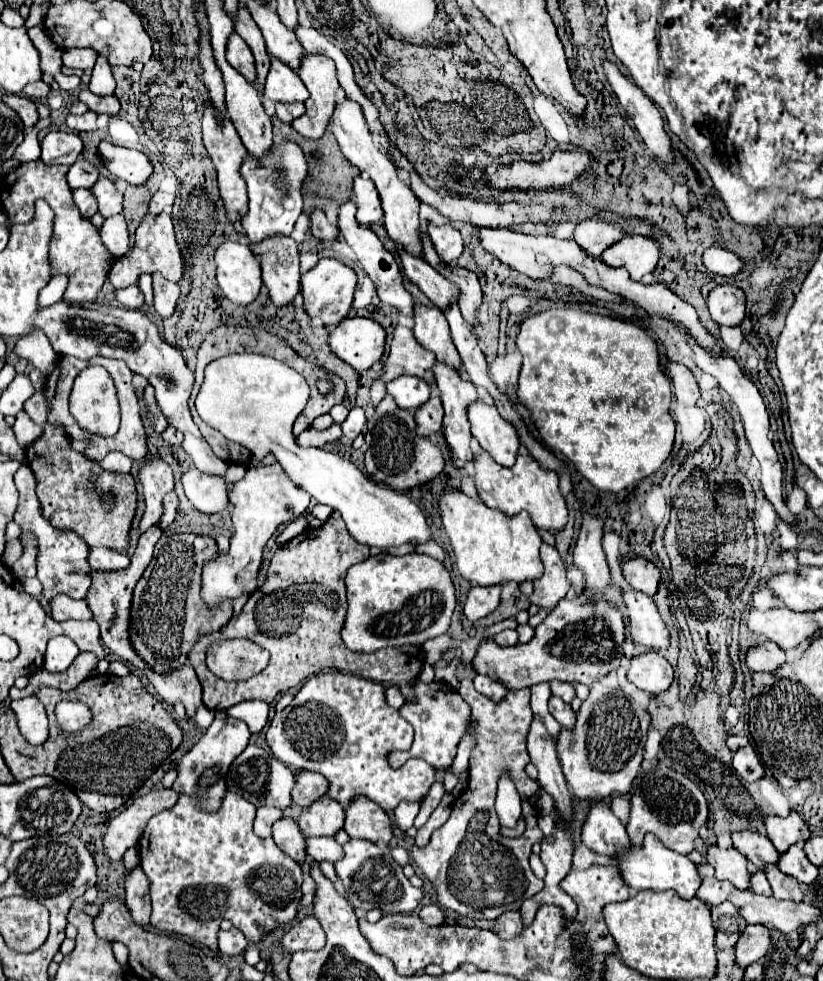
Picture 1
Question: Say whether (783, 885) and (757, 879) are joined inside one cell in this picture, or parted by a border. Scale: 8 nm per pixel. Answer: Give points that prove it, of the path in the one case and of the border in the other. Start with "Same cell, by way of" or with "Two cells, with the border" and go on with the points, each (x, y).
Two cells, with the border (764, 871), (766, 873), (766, 876), (768, 877), (768, 882), (770, 883), (773, 892), (773, 897)

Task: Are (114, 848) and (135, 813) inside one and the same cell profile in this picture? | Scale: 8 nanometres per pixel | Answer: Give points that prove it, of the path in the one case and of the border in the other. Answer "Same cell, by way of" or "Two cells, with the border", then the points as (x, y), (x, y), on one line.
Same cell, by way of (113, 839)

